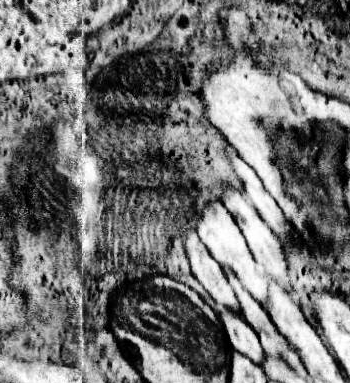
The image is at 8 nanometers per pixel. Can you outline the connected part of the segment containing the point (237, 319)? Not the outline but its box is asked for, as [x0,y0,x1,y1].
[217,308,261,364]

